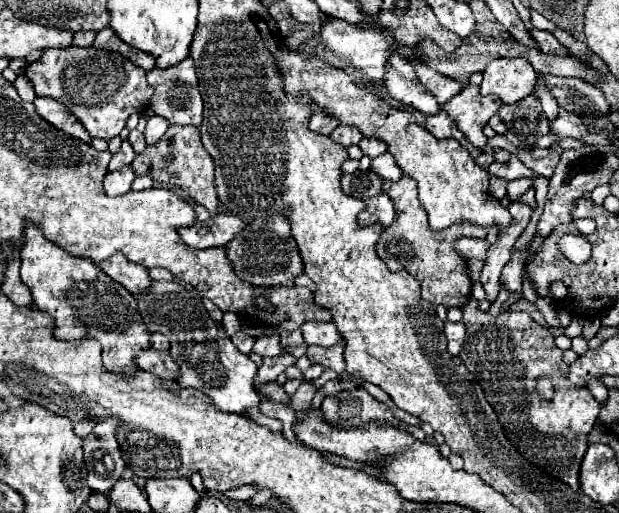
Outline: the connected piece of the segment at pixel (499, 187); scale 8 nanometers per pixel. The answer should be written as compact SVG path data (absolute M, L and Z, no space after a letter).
M490 177L490 189L488 189L488 195L492 199L502 199L506 197L506 179L496 179L496 177Z

